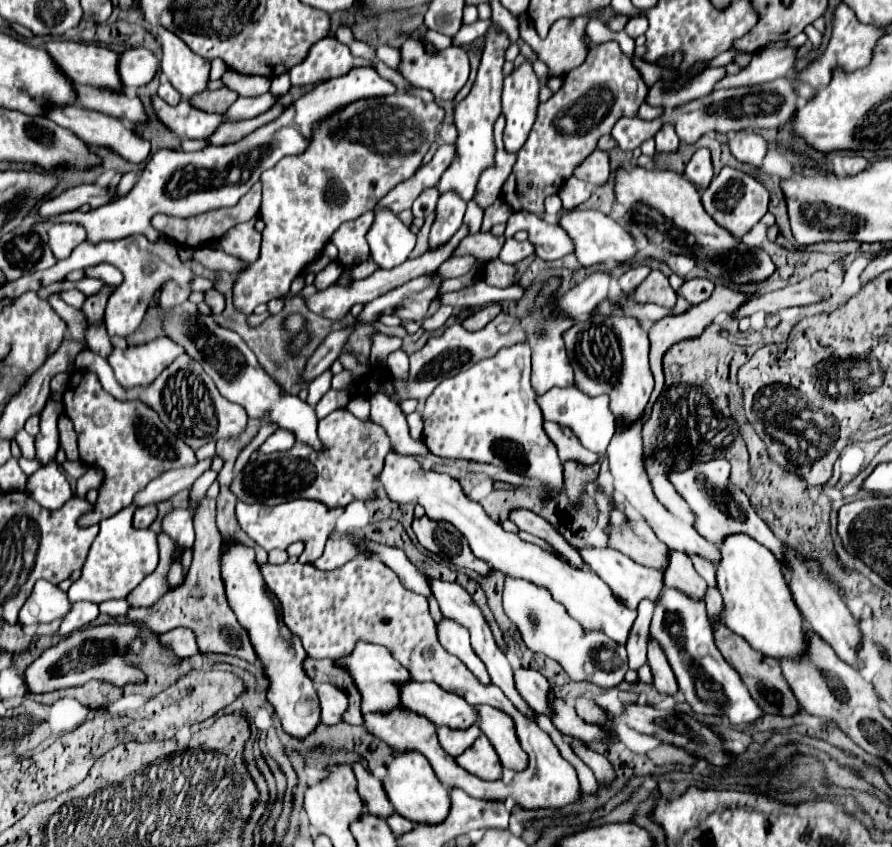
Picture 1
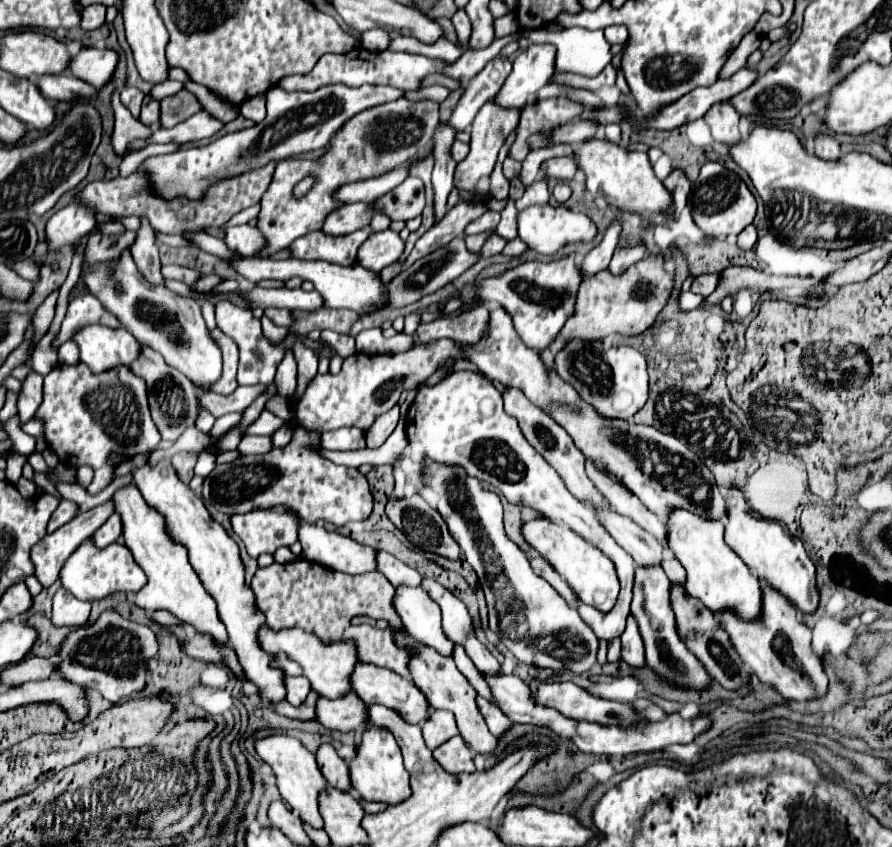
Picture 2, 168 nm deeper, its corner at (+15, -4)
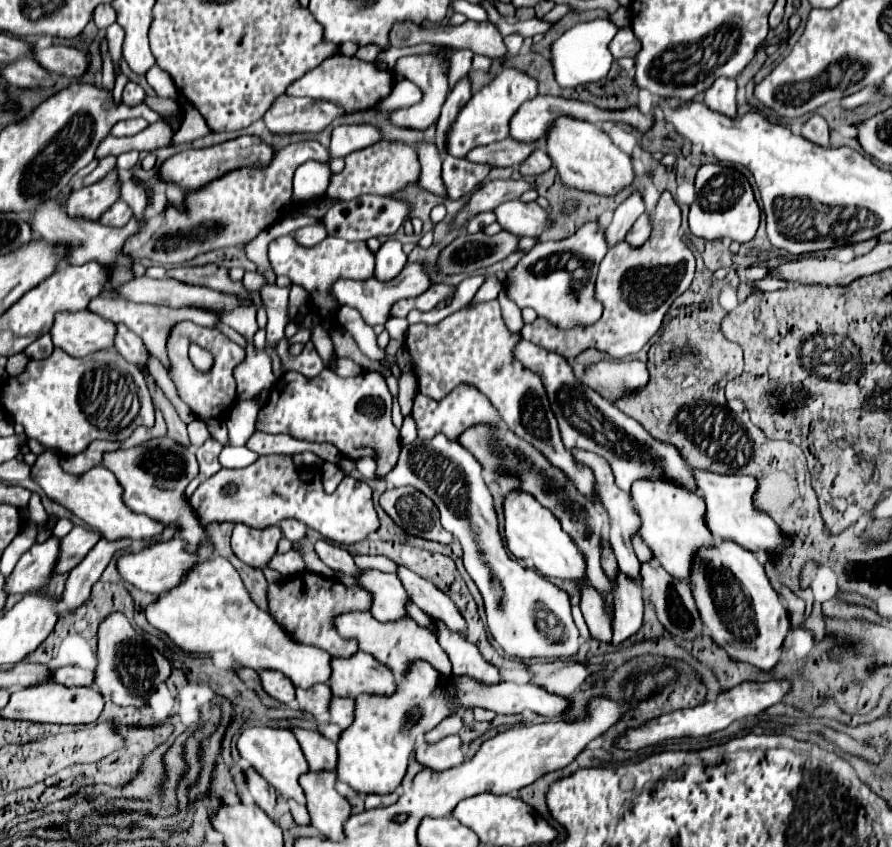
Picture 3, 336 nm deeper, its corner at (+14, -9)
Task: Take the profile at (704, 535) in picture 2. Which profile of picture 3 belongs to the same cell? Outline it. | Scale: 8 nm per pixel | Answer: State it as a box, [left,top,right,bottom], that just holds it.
[632,479,712,583]

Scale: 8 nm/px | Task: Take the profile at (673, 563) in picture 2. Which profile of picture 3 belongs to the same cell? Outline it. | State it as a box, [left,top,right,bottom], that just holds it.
[632,535,652,561]

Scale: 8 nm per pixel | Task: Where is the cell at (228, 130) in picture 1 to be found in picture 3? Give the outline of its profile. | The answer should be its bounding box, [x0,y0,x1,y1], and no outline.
[116,151,136,173]

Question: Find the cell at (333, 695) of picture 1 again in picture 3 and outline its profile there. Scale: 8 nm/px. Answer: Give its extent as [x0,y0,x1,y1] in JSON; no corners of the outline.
[258,671,294,703]

